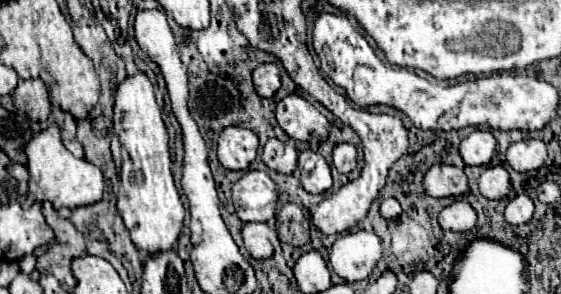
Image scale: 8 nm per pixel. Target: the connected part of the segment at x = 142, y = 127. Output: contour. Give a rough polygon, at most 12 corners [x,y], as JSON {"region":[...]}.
{"region":[[143,71],[115,91],[117,211],[147,255],[177,245],[183,203]]}

